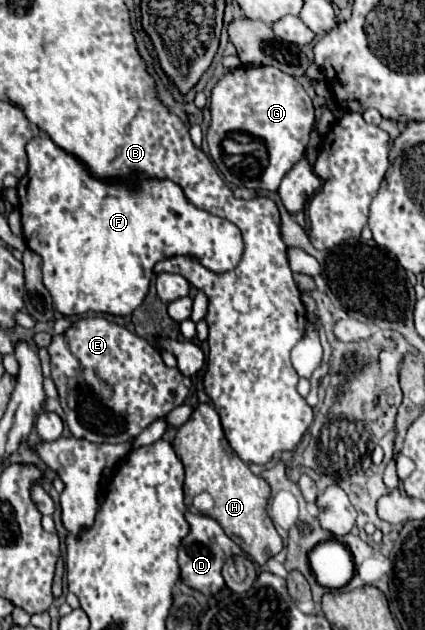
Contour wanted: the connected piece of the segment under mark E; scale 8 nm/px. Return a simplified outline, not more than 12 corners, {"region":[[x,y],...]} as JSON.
{"region":[[104,317],[48,353],[72,437],[126,443],[190,379]]}

